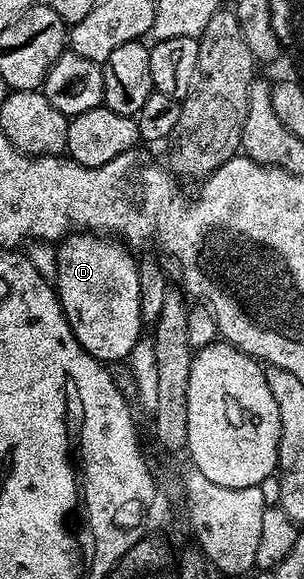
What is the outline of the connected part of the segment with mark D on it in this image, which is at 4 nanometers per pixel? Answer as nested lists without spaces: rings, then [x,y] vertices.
[[[76,232],[57,248],[57,274],[53,287],[59,293],[65,318],[77,342],[104,362],[123,362],[144,335],[141,318],[139,265],[122,239],[107,234]]]

